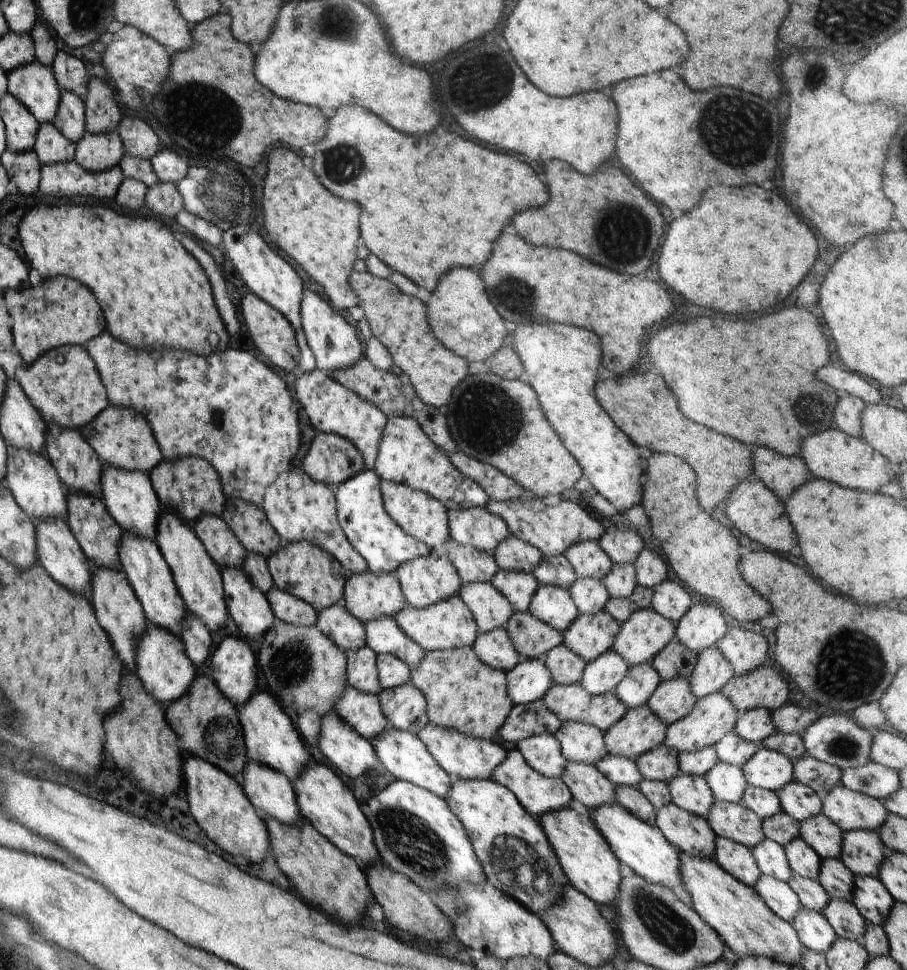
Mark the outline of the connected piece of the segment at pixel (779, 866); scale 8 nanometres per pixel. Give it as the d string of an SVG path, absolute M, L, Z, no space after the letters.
M764 838L752 848L752 851L762 875L772 875L785 883L791 877L792 870L789 867L783 846Z

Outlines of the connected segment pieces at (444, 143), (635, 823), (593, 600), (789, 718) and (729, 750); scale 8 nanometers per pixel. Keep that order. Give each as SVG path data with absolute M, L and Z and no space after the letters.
M342 106L328 122L328 136L316 146L314 172L334 196L360 202L360 236L366 248L428 292L436 290L440 276L452 266L484 266L484 262L492 256L494 240L500 236L502 228L514 218L514 214L526 208L540 208L548 202L546 184L538 180L536 172L520 158L496 154L472 140L450 132L434 132L424 136L400 134L376 114L360 106Z
M617 801L589 809L589 813L622 866L639 874L649 883L664 885L671 889L673 886L680 886L680 852L668 842L657 825L650 826Z
M594 577L576 579L568 590L580 615L582 613L594 614L602 610L611 597L604 581Z
M786 702L771 712L776 730L797 735L803 735L808 726L816 722L820 715L821 713L815 710L802 708L792 702Z
M732 730L720 738L714 748L720 761L741 768L749 758L754 756L759 746L758 743L742 738Z

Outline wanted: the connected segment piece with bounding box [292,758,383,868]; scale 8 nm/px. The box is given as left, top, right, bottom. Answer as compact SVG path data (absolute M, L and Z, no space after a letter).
M311 758L307 768L292 783L301 816L306 818L322 836L358 861L362 868L383 864L378 856L373 830L365 817L363 806L358 804L352 791L342 783L336 772L327 764Z

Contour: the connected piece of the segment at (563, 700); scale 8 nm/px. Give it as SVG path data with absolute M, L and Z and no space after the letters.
M581 682L571 685L553 684L548 692L543 696L545 705L551 710L563 723L570 721L583 722L592 726L596 726L603 733L611 728L615 722L627 712L627 706L610 691L601 695L588 696L586 689Z

